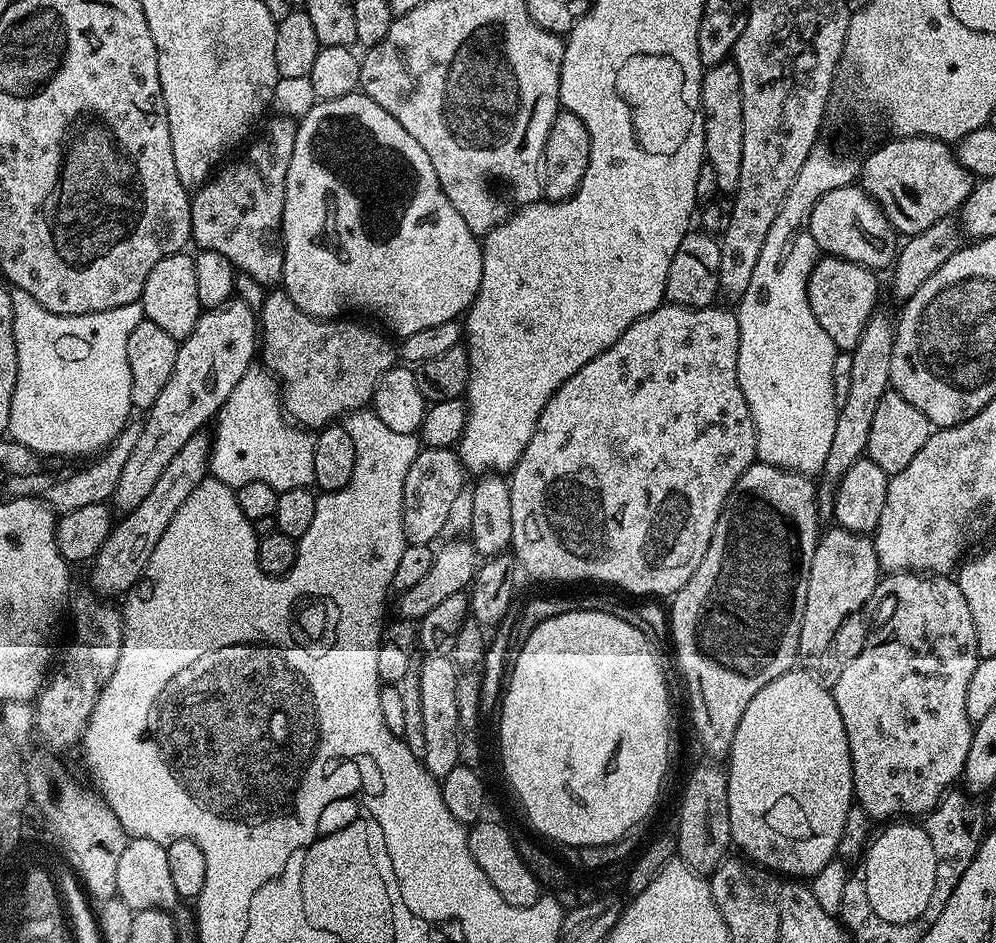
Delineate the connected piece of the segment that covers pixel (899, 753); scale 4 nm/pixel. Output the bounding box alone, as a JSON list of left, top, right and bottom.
[830,572,978,822]

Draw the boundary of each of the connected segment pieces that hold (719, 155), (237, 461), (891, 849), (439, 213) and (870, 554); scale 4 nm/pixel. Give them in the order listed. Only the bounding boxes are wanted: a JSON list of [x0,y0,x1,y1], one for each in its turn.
[[700,59,742,194],[209,366,315,493],[862,822,933,920],[280,90,484,338],[799,526,882,656]]

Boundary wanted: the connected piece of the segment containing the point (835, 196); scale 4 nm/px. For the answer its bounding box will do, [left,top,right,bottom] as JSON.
[810,186,898,270]

